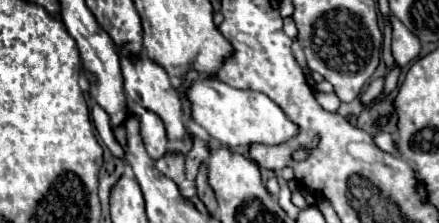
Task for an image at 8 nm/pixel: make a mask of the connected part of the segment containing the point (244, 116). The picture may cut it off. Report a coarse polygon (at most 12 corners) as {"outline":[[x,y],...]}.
{"outline":[[200,77],[192,121],[226,147],[278,145],[298,127],[264,93]]}

